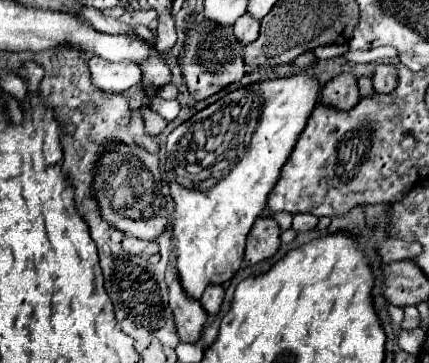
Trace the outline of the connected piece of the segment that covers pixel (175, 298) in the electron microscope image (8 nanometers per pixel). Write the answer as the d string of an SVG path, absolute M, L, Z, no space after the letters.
M177 278L169 288L169 308L173 310L179 342L197 344L201 340L201 332L207 322L207 314L197 300L187 298L187 294L183 292Z

